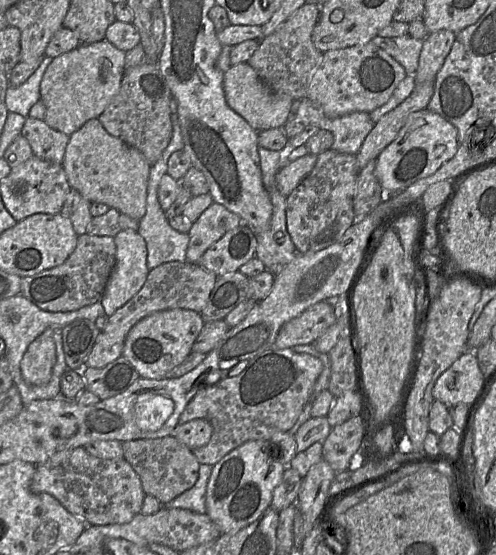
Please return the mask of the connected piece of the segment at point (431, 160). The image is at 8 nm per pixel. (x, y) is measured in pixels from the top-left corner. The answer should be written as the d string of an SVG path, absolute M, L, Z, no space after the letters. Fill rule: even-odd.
M428 108L411 113L397 137L375 162L377 177L385 197L400 193L412 184L436 173L458 150L457 128Z

